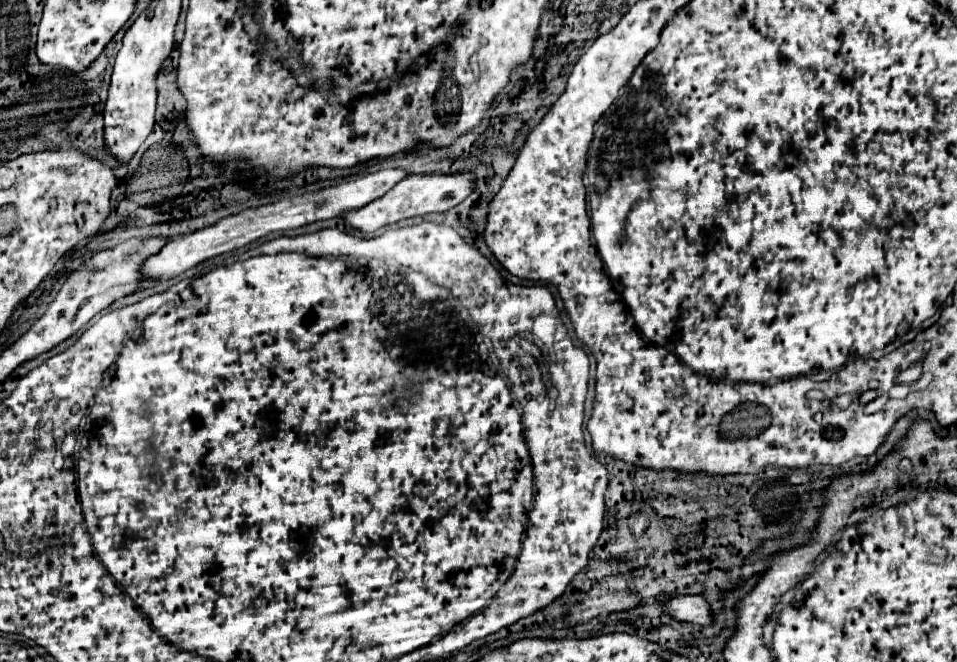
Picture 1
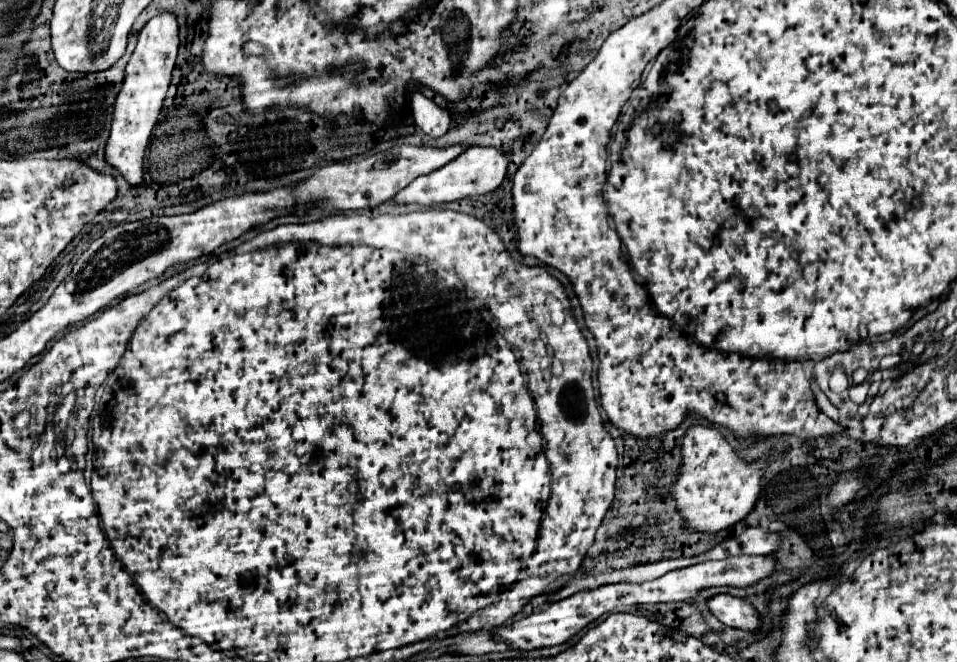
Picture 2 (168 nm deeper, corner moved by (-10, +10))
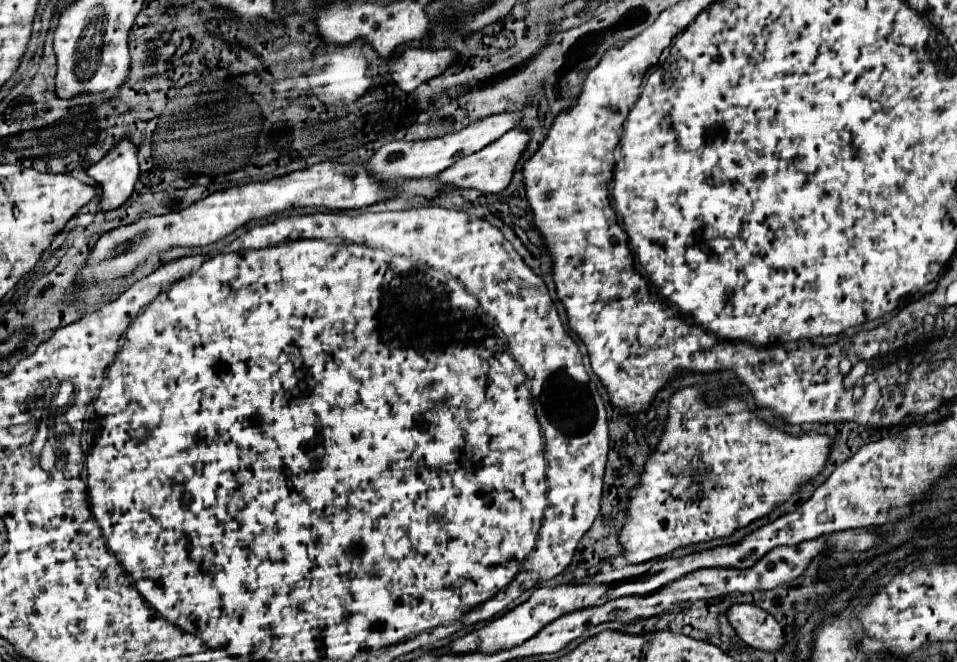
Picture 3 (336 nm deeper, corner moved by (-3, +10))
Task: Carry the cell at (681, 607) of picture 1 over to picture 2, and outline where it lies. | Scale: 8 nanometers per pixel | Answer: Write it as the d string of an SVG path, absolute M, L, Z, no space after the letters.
M726 593L714 595L706 601L710 613L722 621L728 627L734 629L744 629L744 631L756 631L758 629L758 613L754 611L754 607L750 607L750 603L746 603L740 597L732 597Z

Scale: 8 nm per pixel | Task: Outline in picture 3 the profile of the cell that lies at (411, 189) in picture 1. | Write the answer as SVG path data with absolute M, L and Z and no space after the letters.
M515 127L509 133L505 133L503 137L499 137L495 143L481 149L479 153L467 155L465 159L459 159L455 165L441 171L437 177L445 185L455 185L459 189L477 189L481 193L499 193L511 183L515 167L517 167L521 155L525 153L529 141L531 141L531 135L527 133L527 129L525 127Z

